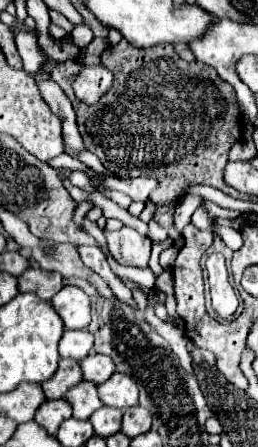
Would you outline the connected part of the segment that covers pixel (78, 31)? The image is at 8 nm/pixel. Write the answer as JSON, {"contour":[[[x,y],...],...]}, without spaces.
{"contour":[[[76,25],[76,27],[72,29],[70,37],[72,37],[72,43],[74,43],[74,45],[78,45],[80,49],[84,49],[84,47],[94,39],[92,31],[90,31],[86,25]]]}

